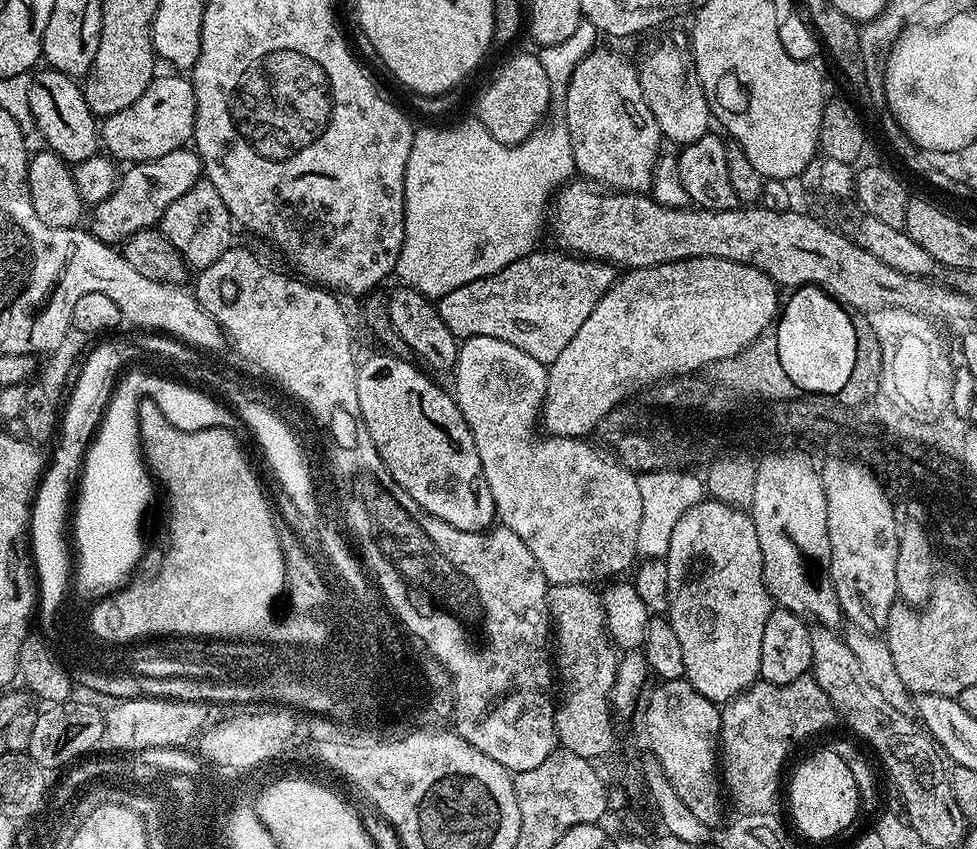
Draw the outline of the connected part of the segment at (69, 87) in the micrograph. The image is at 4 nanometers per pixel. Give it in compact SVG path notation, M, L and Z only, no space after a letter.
M55 70L43 71L35 73L36 81L32 84L32 90L29 89L26 94L35 131L38 130L44 135L44 140L48 143L45 145L61 159L69 165L78 165L97 155L101 147L97 117L93 116L86 102L83 87L73 77Z

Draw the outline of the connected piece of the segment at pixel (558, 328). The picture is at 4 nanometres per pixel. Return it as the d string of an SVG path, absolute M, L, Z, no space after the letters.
M533 250L520 260L515 260L506 265L502 270L490 274L481 280L466 282L451 296L442 300L442 315L444 321L453 329L460 330L464 324L465 337L489 336L498 338L502 342L510 342L510 346L518 346L522 354L530 354L538 362L546 366L566 350L566 342L578 334L578 326L590 318L590 310L598 306L602 294L618 279L618 272L613 265L602 260L589 260L560 250L552 252L539 252Z

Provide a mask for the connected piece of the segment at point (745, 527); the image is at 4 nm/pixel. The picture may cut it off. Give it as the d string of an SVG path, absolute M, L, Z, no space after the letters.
M705 498L682 514L682 518L674 526L674 534L670 534L670 546L666 557L668 566L668 611L666 619L672 625L674 634L678 638L678 646L682 648L682 662L684 676L692 689L707 700L724 699L732 695L737 688L750 687L757 683L762 662L762 630L766 630L766 618L773 610L774 601L764 585L764 571L762 570L762 546L758 546L758 530L754 530L754 522L747 511L733 508L731 504L723 504L721 500Z

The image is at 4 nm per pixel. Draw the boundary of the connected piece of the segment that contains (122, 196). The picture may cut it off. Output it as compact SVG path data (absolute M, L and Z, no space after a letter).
M188 146L166 154L160 160L136 162L129 168L132 169L125 176L123 173L110 198L95 205L93 212L96 213L93 214L90 225L96 237L113 246L123 245L125 240L142 230L156 228L164 216L164 211L168 207L171 209L182 194L193 191L197 187L196 179L201 179L202 176L200 158Z

